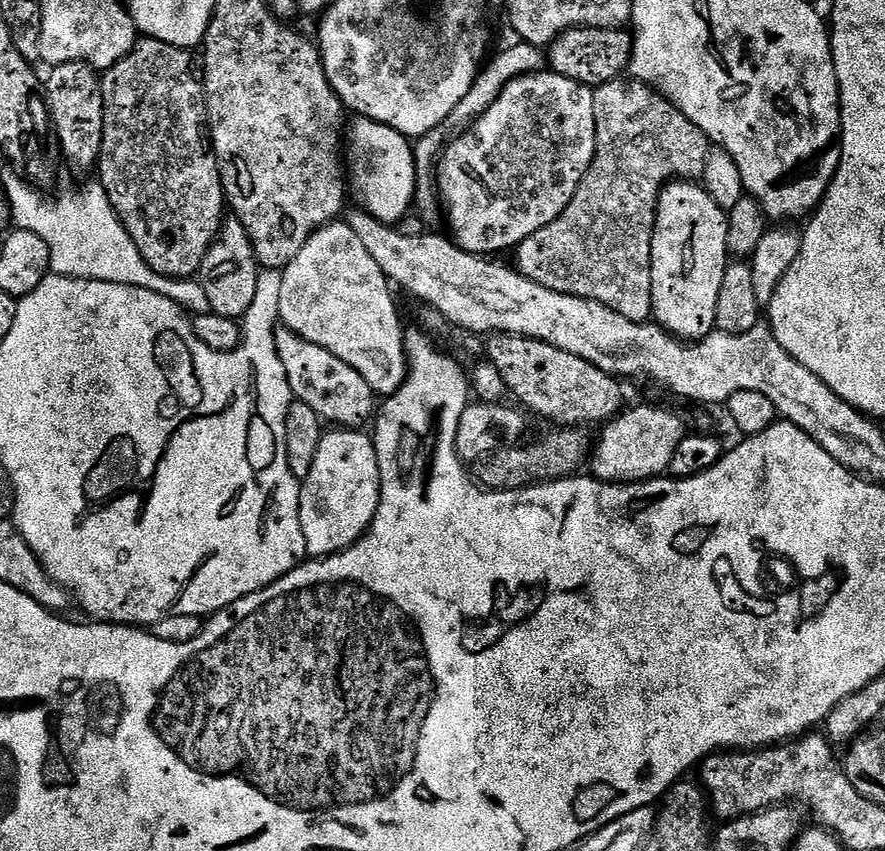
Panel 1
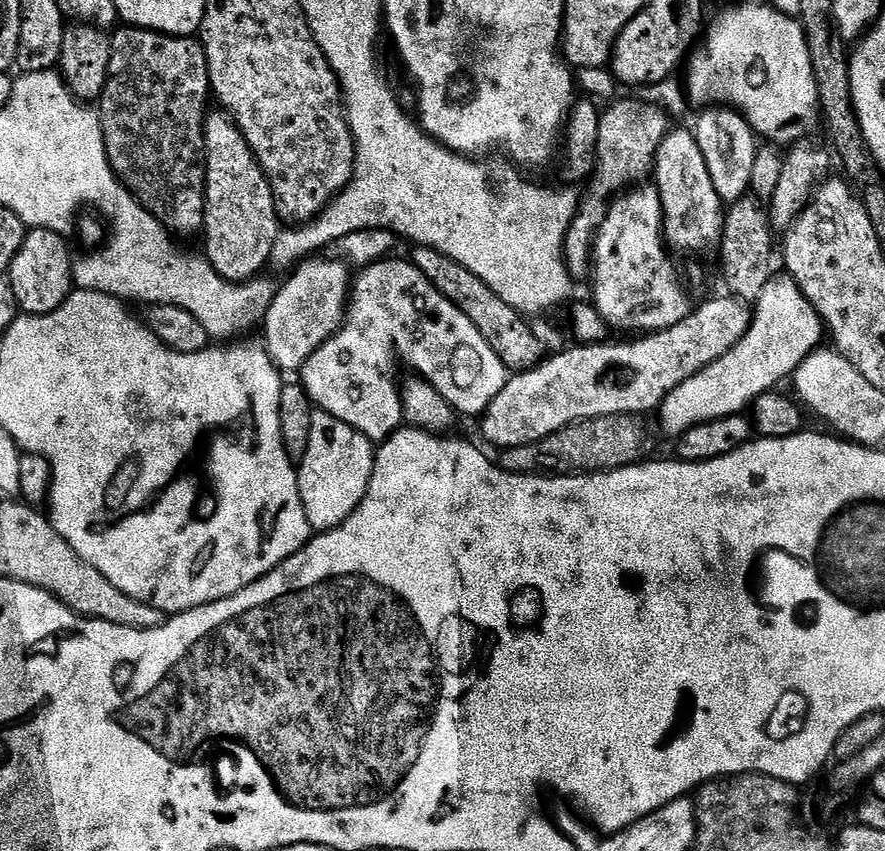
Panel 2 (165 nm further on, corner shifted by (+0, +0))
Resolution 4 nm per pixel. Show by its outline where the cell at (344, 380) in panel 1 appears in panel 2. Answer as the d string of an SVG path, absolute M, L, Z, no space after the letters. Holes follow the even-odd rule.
M389 258L380 260L377 264L369 264L367 268L361 268L355 273L354 279L350 284L350 311L347 313L346 319L340 325L340 329L326 341L318 350L314 350L314 354L310 354L310 358L306 361L303 368L300 369L298 376L302 381L306 394L311 398L313 405L319 411L326 414L334 414L334 418L338 418L342 422L346 422L346 426L354 426L354 430L358 430L366 439L373 442L383 442L400 431L405 423L403 414L403 398L401 396L401 385L396 384L396 356L404 364L409 364L413 368L412 372L417 377L423 377L426 383L432 384L442 398L455 409L462 417L473 416L479 417L490 406L490 402L494 398L498 398L498 390L502 390L502 386L506 386L510 375L508 367L502 362L502 358L498 358L498 354L494 354L494 350L490 350L490 342L486 342L486 338L482 338L482 334L478 334L478 326L474 326L474 322L470 322L470 318L466 318L466 314L462 314L462 310L458 310L458 306L454 306L454 302L450 302L436 287L428 281L426 277L419 272L407 259L396 260L397 258Z

